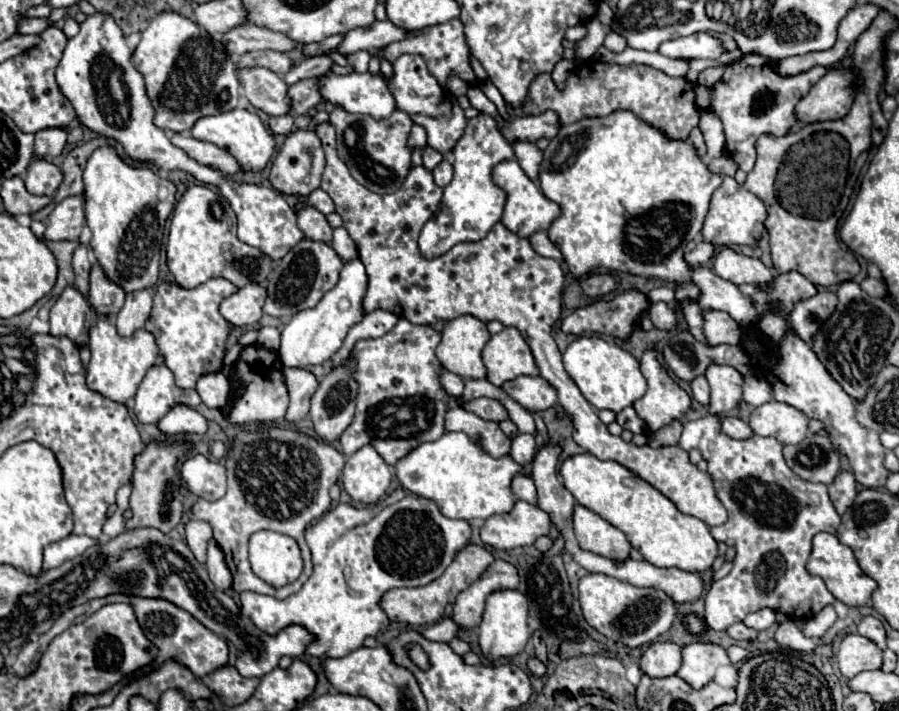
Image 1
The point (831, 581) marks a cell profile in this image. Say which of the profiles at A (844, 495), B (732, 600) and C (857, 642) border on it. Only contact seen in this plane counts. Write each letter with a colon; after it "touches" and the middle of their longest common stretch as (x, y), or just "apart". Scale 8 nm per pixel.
A: apart
B: touches (815, 574)
C: apart

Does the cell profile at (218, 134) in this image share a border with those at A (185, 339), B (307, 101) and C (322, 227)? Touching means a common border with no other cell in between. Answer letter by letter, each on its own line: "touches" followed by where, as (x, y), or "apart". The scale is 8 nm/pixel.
A: apart
B: apart
C: apart

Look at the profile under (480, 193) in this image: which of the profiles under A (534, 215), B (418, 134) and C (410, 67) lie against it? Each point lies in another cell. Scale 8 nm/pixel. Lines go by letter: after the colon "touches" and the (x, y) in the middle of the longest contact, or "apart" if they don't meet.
A: touches (499, 185)
B: apart
C: touches (460, 137)

